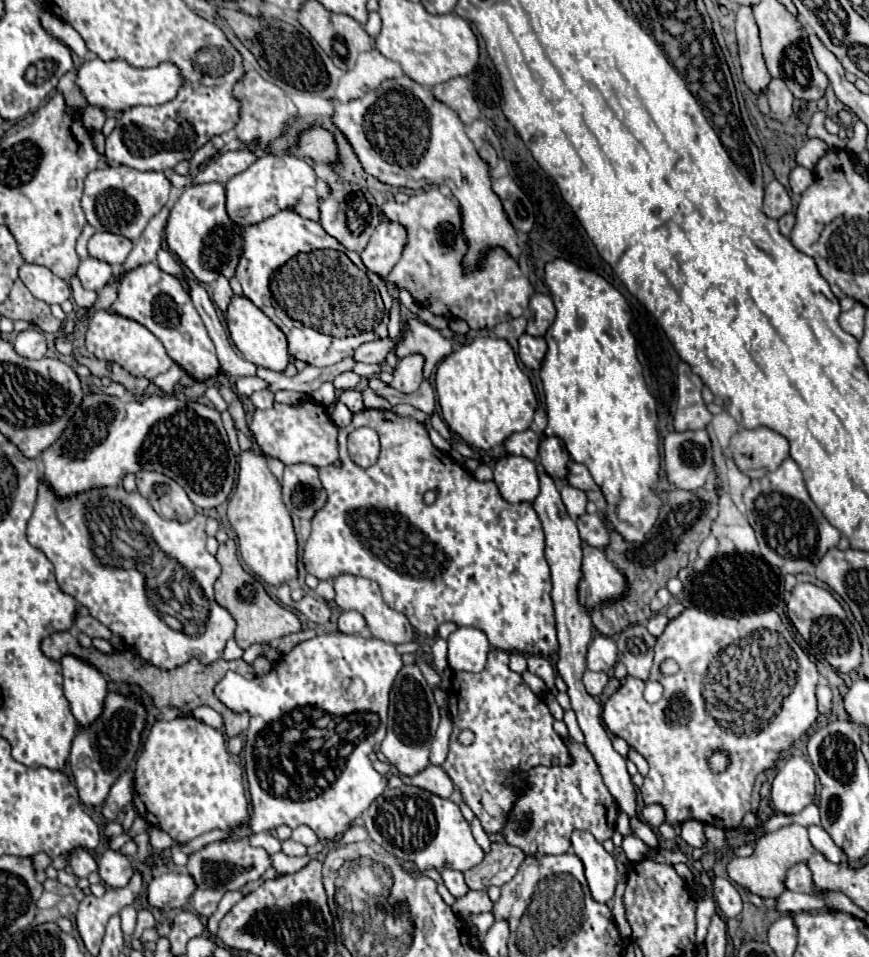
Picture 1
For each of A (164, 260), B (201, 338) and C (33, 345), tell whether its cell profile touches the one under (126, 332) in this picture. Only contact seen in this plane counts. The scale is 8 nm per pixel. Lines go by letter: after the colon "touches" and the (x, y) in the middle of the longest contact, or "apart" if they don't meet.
A: apart
B: touches (147, 329)
C: apart

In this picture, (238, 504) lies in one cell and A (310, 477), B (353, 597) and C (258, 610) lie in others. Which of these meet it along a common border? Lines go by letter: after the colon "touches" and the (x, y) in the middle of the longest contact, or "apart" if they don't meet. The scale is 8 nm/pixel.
A: touches (283, 501)
B: apart
C: touches (247, 569)

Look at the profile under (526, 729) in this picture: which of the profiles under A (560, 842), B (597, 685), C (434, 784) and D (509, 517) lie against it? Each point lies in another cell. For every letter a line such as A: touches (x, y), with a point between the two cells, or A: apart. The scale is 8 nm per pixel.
A: touches (524, 770)
B: apart
C: touches (449, 778)
D: touches (500, 649)

